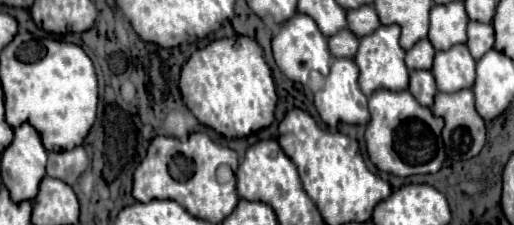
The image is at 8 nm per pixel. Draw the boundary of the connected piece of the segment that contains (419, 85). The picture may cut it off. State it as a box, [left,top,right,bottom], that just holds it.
[408,71,436,107]

